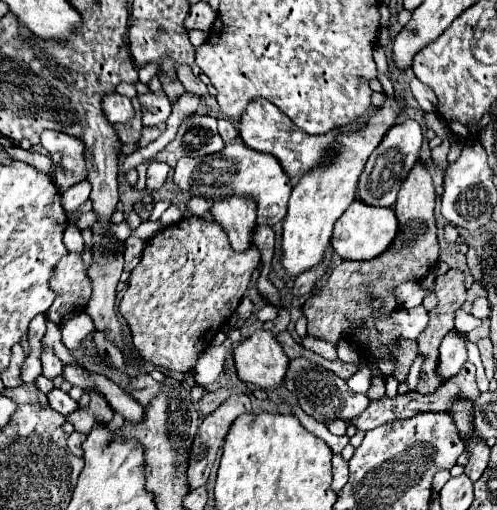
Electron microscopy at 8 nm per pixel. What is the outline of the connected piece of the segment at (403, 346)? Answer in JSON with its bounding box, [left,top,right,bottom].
[394,340,416,380]

